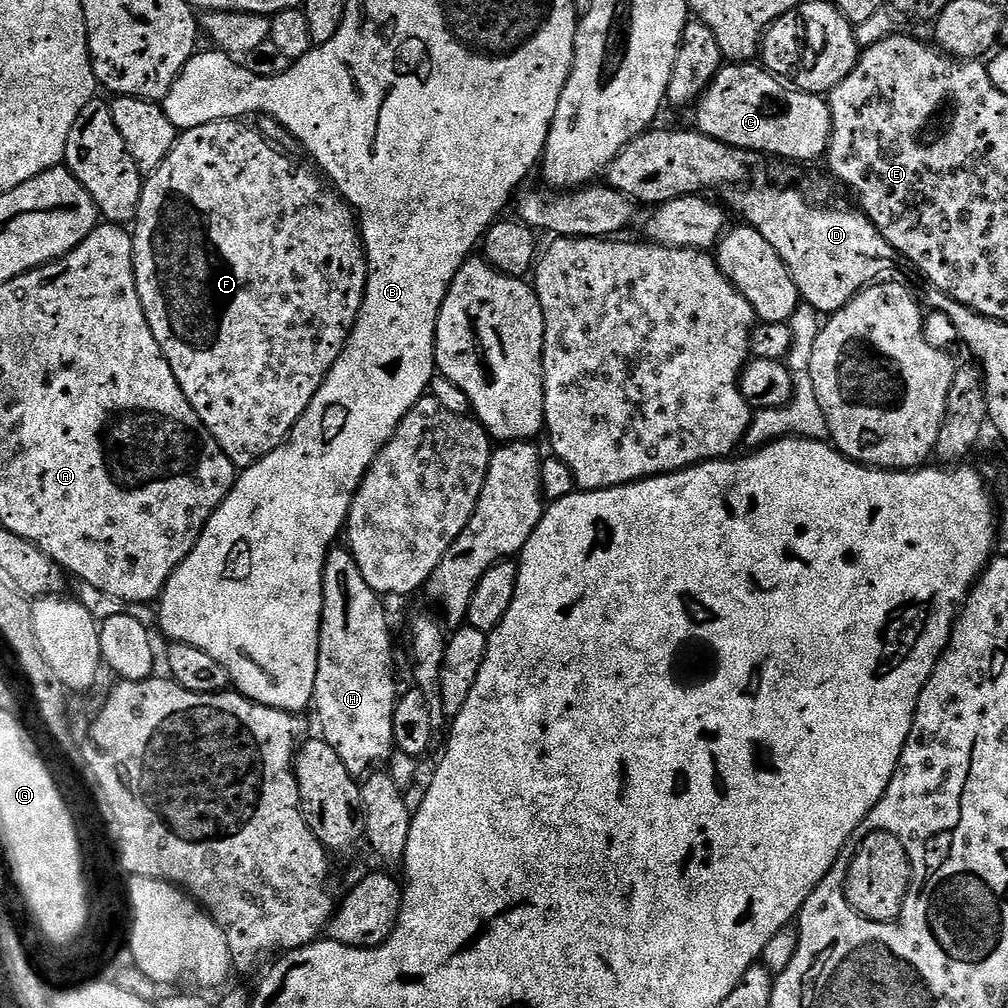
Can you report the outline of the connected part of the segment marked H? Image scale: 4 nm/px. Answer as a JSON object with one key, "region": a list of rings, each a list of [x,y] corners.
{"region":[[[333,547],[324,563],[322,618],[320,619],[320,641],[318,642],[318,678],[314,682],[312,699],[314,709],[316,708],[316,716],[320,719],[320,728],[324,731],[321,732],[323,740],[330,746],[334,746],[334,750],[338,753],[338,758],[342,758],[346,770],[350,770],[350,774],[357,778],[363,777],[365,774],[371,773],[377,766],[383,765],[380,764],[383,760],[384,763],[391,761],[394,751],[392,739],[394,738],[394,710],[396,709],[398,691],[396,692],[396,672],[392,669],[392,632],[388,629],[388,616],[384,613],[383,602],[385,603],[375,590],[368,585],[366,578],[362,578],[362,570],[358,570],[358,562],[354,562],[354,558],[347,547]]]}

